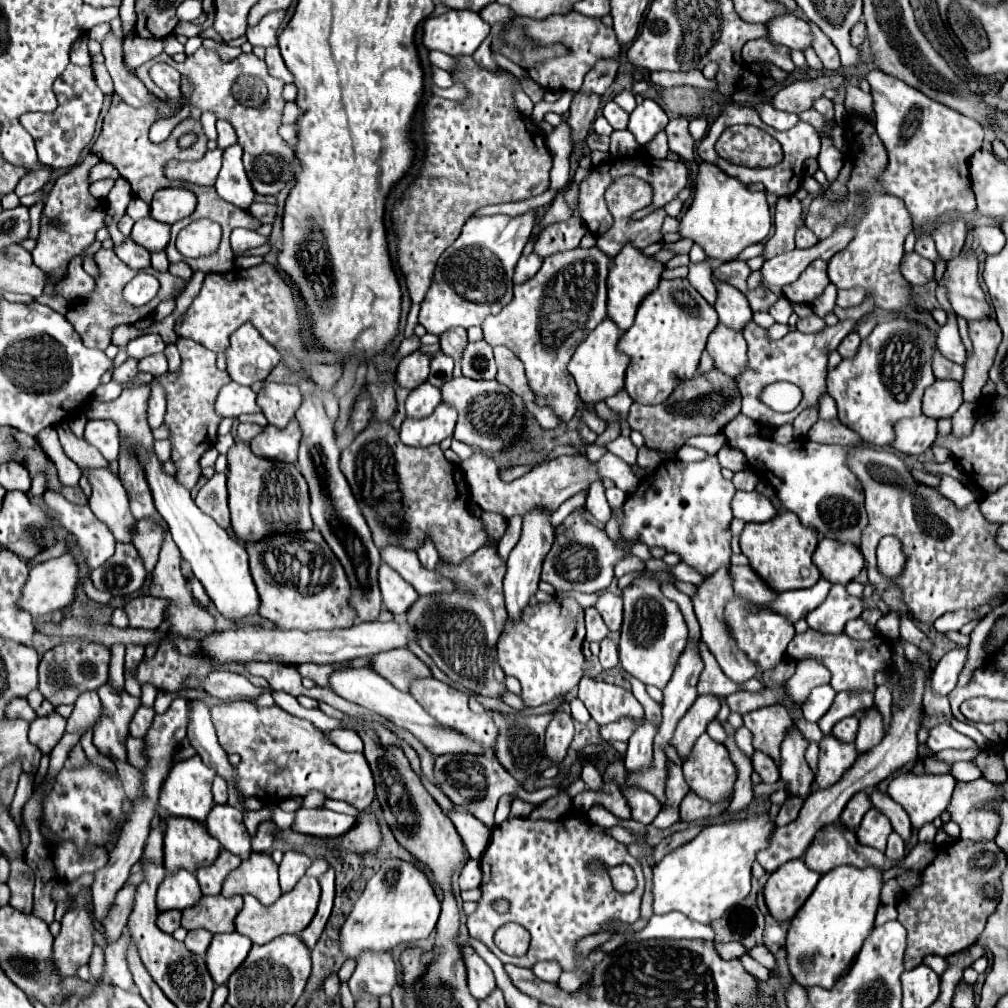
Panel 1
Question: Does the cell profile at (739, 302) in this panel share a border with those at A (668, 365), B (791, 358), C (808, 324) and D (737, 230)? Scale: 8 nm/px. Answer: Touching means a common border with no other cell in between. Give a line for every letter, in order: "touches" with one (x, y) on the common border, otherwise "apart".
A: touches (716, 313)
B: touches (746, 323)
C: apart
D: apart

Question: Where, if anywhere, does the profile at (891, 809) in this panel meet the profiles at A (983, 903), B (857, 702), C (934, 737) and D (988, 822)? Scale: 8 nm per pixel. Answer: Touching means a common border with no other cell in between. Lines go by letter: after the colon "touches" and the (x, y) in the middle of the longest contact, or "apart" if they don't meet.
A: apart
B: apart
C: apart
D: apart

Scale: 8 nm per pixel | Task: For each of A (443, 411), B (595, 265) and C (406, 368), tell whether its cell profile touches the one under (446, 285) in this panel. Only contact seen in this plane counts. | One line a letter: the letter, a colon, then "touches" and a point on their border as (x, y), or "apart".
A: apart
B: touches (501, 309)
C: apart

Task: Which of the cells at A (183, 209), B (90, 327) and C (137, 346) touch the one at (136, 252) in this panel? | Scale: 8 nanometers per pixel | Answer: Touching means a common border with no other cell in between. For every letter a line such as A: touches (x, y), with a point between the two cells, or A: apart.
A: apart
B: touches (127, 263)
C: apart

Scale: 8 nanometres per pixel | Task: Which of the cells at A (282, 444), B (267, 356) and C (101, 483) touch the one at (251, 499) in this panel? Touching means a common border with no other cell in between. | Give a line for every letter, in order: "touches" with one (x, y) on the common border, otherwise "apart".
A: touches (267, 458)
B: apart
C: apart

